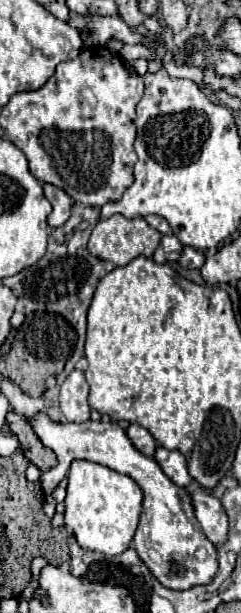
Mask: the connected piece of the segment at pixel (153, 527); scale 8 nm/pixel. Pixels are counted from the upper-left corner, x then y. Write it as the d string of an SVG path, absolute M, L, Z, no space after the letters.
M39 414L33 418L33 430L41 438L41 442L51 448L57 456L57 466L42 474L39 481L45 494L51 494L57 484L65 478L69 472L69 466L73 460L89 460L103 464L111 470L117 470L119 474L131 476L143 490L143 512L141 520L133 538L135 550L139 558L151 568L153 576L167 588L173 590L187 590L197 584L209 584L219 568L217 560L217 548L207 540L207 536L201 532L199 522L195 520L191 498L185 488L173 484L161 470L161 466L141 454L133 442L129 440L127 432L115 424L115 422L81 422L81 424L59 424L49 420L47 416Z

